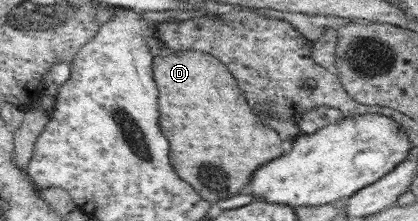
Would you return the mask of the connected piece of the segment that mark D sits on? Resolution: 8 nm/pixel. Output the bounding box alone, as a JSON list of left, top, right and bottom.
[154,49,283,204]

